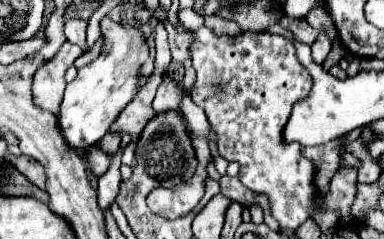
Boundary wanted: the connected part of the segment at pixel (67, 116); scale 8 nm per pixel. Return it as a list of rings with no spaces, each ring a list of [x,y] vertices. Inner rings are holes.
[[[105,17],[101,21],[101,33],[105,37],[101,55],[87,67],[81,67],[75,81],[67,83],[57,115],[61,135],[73,151],[83,151],[109,131],[119,111],[137,95],[137,71],[149,57],[149,49],[139,25],[129,27]],[[119,99],[123,99],[123,103],[119,103]]]

